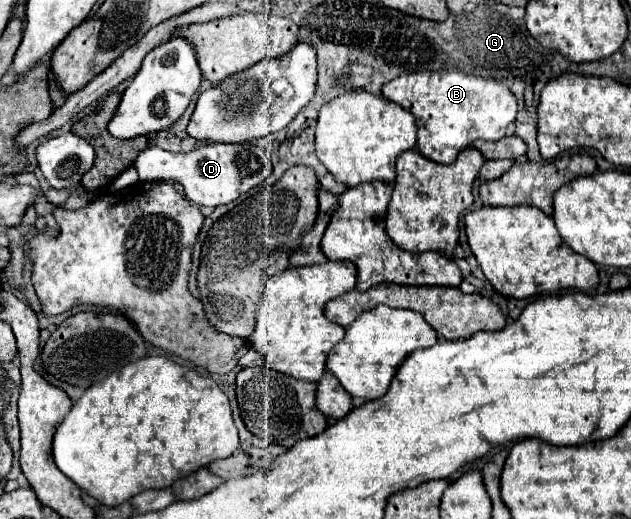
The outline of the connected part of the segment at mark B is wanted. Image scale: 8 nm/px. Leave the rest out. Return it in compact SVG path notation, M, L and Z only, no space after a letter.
M438 70L438 72L416 72L416 74L402 74L388 82L382 88L382 96L402 108L406 108L418 126L418 152L432 162L438 164L452 164L456 156L468 148L474 140L500 140L506 136L506 128L516 118L516 98L512 92L494 80L486 80L480 76L464 74L462 70Z

